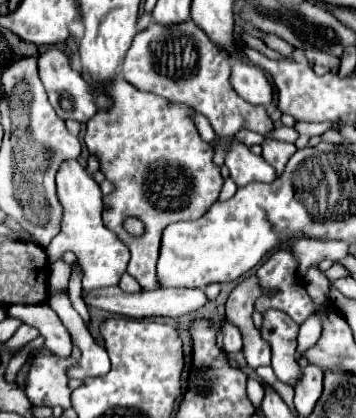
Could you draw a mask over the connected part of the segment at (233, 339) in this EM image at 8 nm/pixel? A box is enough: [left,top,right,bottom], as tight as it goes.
[221,318,243,354]

